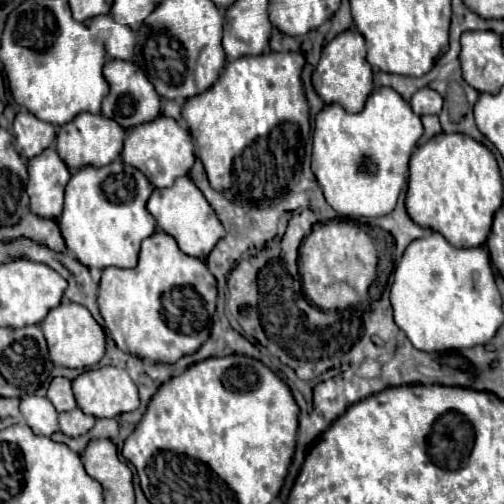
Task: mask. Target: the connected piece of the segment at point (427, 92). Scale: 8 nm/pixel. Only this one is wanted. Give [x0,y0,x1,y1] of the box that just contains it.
[411,87,443,115]

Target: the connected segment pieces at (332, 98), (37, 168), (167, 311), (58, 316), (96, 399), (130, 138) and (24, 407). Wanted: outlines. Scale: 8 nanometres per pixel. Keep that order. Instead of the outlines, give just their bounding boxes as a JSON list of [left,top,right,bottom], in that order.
[[313,29,373,113],[29,147,71,219],[97,231,217,363],[41,301,105,367],[73,367,139,417],[121,115,193,187],[21,395,59,437]]

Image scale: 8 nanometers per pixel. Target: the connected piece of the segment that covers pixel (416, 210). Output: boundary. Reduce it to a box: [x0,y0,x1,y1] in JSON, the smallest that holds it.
[407,133,503,247]

